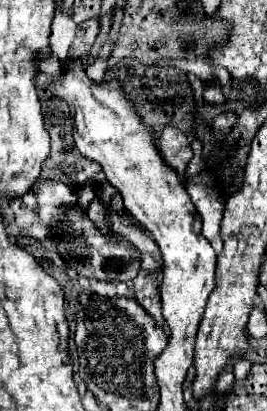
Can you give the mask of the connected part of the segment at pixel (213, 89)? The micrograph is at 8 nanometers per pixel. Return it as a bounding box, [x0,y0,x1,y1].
[203,85,225,103]

